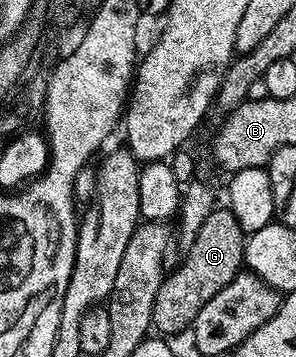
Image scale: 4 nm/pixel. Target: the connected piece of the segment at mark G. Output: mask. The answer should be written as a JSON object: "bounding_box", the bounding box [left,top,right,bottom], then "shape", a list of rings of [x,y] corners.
{"bounding_box":[152,207,246,337],"shape":[[[216,207],[208,215],[194,243],[183,256],[182,265],[163,281],[155,294],[152,325],[157,334],[164,337],[187,332],[202,311],[203,305],[241,272],[244,265],[246,232],[227,207]]]}

